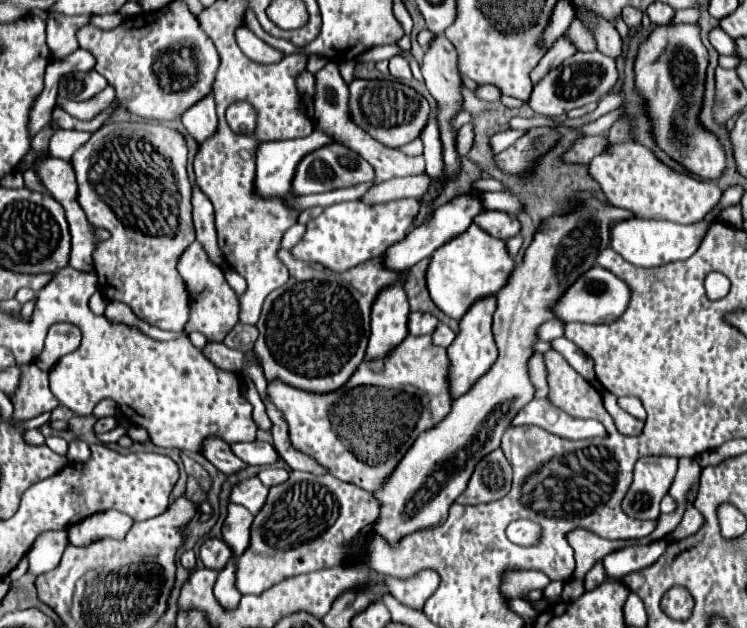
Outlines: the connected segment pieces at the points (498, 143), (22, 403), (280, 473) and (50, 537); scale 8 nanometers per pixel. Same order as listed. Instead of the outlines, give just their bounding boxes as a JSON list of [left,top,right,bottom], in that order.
[[492,129,526,153],[14,363,60,419],[260,467,288,487],[28,531,68,575]]

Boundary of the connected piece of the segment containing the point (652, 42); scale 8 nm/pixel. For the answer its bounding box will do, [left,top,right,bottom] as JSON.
[636,23,726,181]

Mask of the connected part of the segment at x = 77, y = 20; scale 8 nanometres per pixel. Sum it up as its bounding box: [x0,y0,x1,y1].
[46,13,90,59]

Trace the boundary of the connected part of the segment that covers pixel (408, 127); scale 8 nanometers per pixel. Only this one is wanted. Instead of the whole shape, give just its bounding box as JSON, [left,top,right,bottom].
[348,79,430,147]

